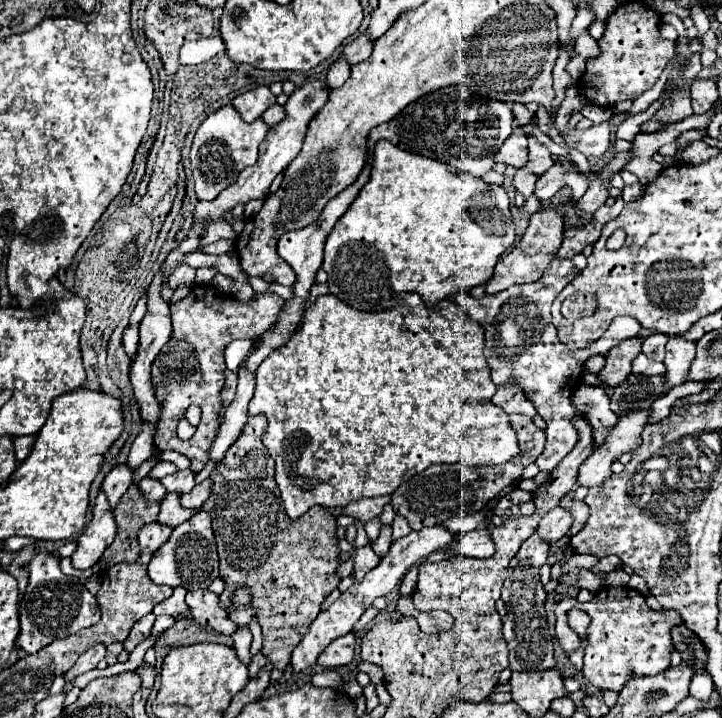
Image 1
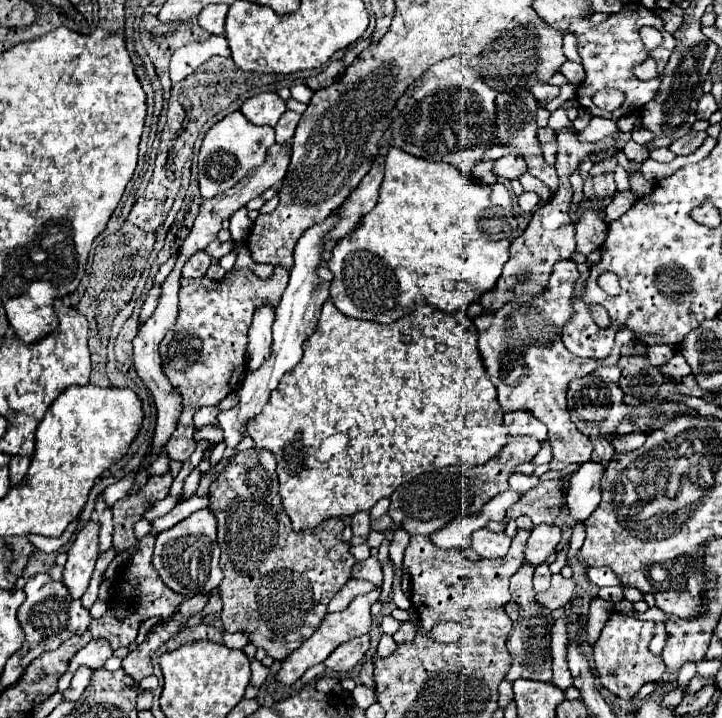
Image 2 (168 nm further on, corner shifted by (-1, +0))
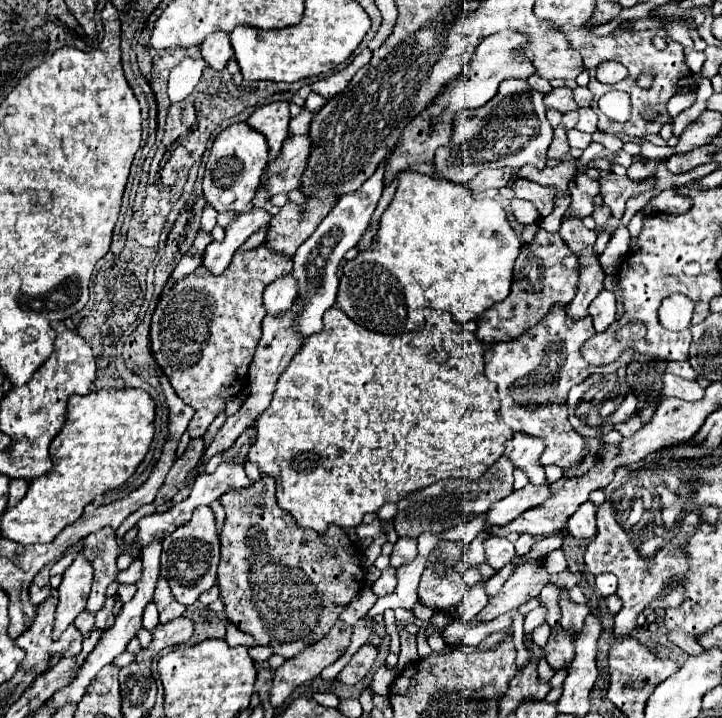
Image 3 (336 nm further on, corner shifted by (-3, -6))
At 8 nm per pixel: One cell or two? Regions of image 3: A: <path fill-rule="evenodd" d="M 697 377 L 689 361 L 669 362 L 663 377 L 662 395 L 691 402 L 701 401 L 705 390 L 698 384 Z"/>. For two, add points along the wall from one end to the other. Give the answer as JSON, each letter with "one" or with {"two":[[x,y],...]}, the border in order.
{"A":{"two":[[666,372],[669,371],[682,377],[695,379]]}}

